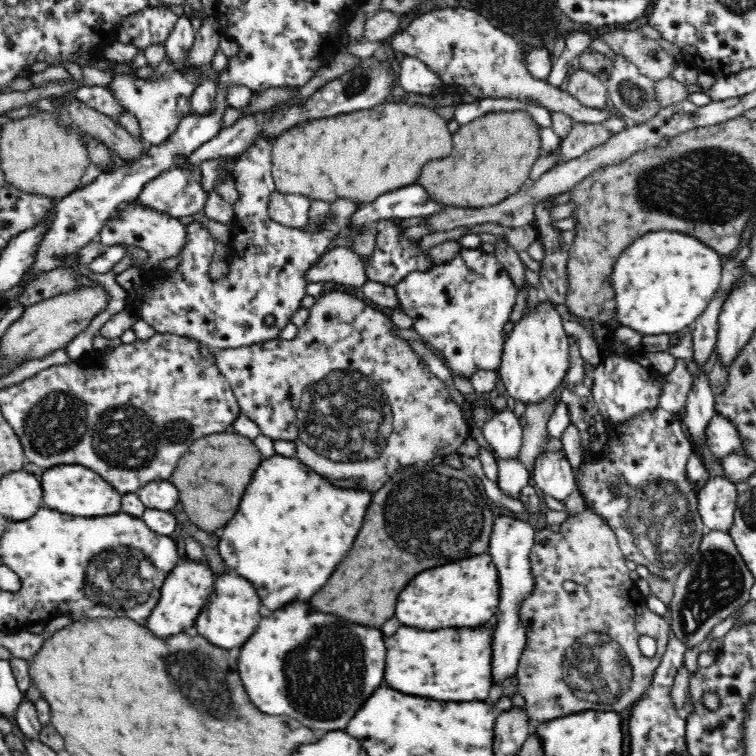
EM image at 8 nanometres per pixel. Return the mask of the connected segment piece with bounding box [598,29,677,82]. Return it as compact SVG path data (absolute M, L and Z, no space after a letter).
M614 29L602 36L616 56L635 64L643 76L654 82L672 77L677 60L657 40L644 37L640 30Z

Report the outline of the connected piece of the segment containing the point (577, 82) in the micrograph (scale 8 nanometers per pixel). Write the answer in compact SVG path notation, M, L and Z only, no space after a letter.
M583 69L570 74L567 91L588 108L609 108L607 90L606 82Z

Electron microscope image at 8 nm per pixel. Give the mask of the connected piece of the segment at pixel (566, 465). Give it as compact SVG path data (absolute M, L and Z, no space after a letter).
M550 446L546 452L542 452L534 462L534 472L531 475L533 485L541 494L548 494L558 502L564 502L576 488L575 472L572 470L569 460L563 450L556 451Z

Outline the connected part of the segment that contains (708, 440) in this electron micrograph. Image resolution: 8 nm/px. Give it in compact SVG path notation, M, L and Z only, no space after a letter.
M716 414L706 426L705 444L720 459L728 454L743 452L742 439L734 423Z

